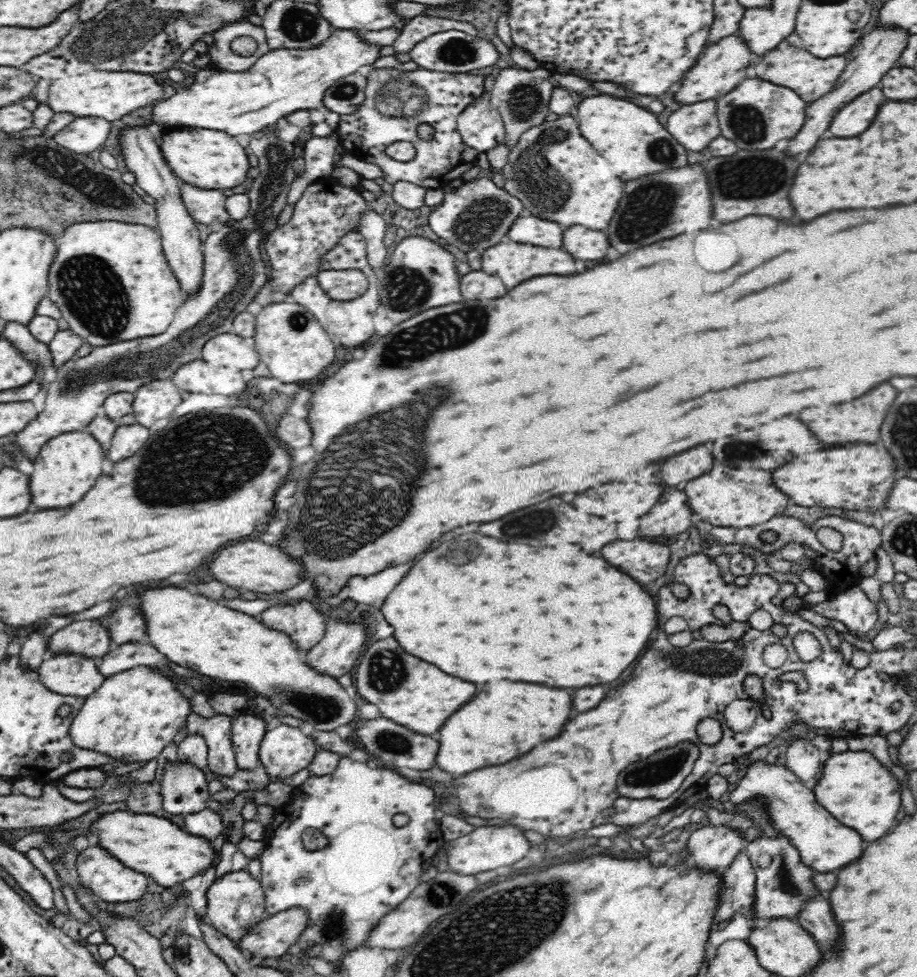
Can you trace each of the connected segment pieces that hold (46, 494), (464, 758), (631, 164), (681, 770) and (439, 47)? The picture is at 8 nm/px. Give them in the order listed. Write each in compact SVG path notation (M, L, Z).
M85 430L59 434L51 438L36 455L32 474L28 476L30 509L62 508L82 500L84 492L88 492L98 477L103 475L102 460L105 453L100 443Z
M526 682L476 684L476 696L460 706L440 730L436 766L451 776L463 776L488 764L504 764L532 750L538 742L554 738L570 718L570 692Z
M600 93L584 98L577 107L579 124L584 138L604 156L608 162L626 174L626 180L636 180L664 170L679 169L686 166L686 150L674 139L670 132L656 120L656 116L644 108L638 108L626 100L618 100L612 95Z
M676 742L675 746L656 751L646 760L640 760L624 768L618 776L617 789L620 794L633 799L664 800L681 788L683 781L691 774L703 746L698 742Z
M446 30L431 34L421 40L409 50L410 58L418 67L446 72L470 72L477 69L492 69L500 62L504 62L499 56L496 47L486 37L476 34L468 34L461 30Z

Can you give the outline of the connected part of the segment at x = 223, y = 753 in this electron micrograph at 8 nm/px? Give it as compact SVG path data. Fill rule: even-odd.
M191 712L184 722L188 735L200 735L208 748L207 774L210 779L233 776L238 766L235 760L231 735L233 717L218 714L214 718L204 718Z

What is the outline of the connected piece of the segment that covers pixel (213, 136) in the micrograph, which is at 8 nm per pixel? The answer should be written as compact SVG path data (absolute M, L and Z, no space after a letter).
M180 126L164 131L161 135L160 151L172 172L189 185L208 190L227 192L232 186L242 184L248 174L248 157L236 137L228 133Z

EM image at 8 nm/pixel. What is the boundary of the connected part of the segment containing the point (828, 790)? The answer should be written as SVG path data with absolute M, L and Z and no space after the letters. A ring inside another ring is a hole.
M866 751L828 753L820 774L808 784L818 804L844 826L854 829L864 840L878 840L888 834L901 806L897 779Z

